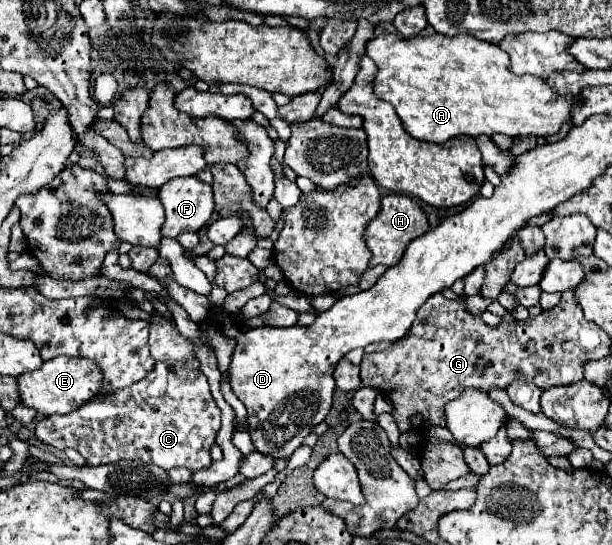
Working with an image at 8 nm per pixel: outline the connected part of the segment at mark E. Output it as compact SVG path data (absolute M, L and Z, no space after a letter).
M52 358L42 364L36 372L26 372L26 376L18 378L22 404L38 410L44 416L50 414L68 414L80 408L84 402L92 400L100 394L102 388L102 370L96 362L84 358Z

